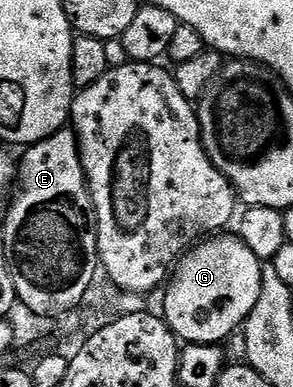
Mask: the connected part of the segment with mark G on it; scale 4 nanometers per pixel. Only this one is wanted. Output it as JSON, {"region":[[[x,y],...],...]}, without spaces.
{"region":[[[224,232],[219,236],[209,237],[191,247],[181,257],[166,289],[163,291],[165,294],[162,317],[181,343],[197,342],[207,346],[223,343],[223,338],[230,337],[235,330],[237,333],[243,327],[245,320],[248,319],[254,308],[254,304],[258,304],[258,292],[262,292],[266,273],[265,267],[260,267],[263,266],[262,259],[254,256],[254,252],[250,252],[250,248],[239,236],[235,233],[228,233]]]}

